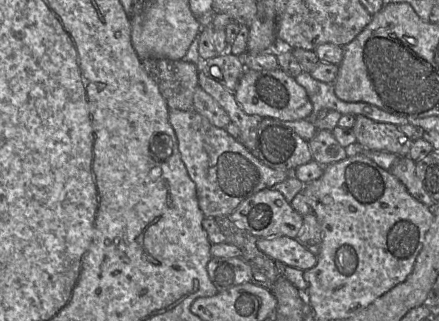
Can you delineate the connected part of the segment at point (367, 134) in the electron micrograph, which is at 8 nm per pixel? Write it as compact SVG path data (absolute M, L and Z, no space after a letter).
M357 115L352 130L359 143L370 150L387 151L399 157L408 156L413 140L398 126Z

